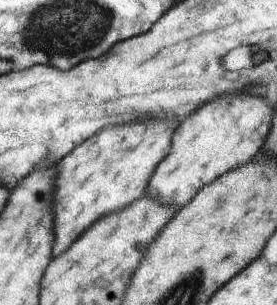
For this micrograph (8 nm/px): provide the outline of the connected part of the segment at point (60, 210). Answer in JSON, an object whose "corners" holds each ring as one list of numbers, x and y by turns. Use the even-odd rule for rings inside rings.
{"corners":[[140,121,138,125,130,127,114,127,104,129,97,136,92,137,86,144,80,145,74,152,60,163,61,176,58,179,57,204,57,244,54,247,54,256,66,253,84,233,91,228,102,217,109,217,112,213,120,213,146,197,150,185,157,175,162,161,173,151,174,137,177,136,178,121,176,123,160,123,160,121]]}

